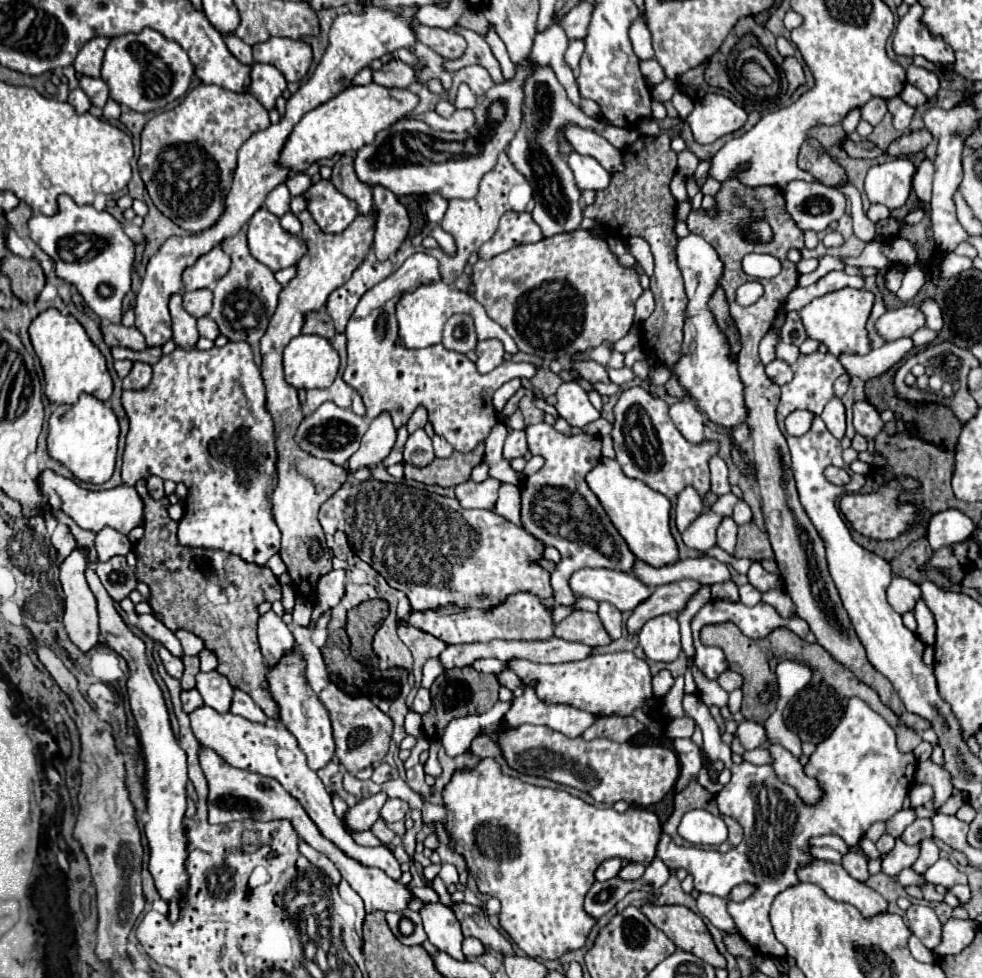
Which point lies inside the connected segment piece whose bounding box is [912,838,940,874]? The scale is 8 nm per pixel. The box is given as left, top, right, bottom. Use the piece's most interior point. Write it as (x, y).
(929, 851)

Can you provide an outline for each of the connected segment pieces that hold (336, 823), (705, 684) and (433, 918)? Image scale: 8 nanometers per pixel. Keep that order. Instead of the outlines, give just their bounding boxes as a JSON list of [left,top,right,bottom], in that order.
[[190,706,402,878],[692,666,728,706],[420,902,464,960]]

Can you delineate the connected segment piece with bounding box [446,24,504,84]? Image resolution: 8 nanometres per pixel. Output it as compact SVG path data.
M456 24L452 30L456 30L460 36L466 38L468 48L466 48L466 52L464 52L464 56L462 56L460 60L448 62L446 68L448 68L448 70L460 70L462 66L468 66L468 64L480 64L480 66L484 66L484 68L490 72L490 76L492 76L492 80L494 80L496 84L502 82L504 78L502 78L500 64L498 64L498 60L494 58L494 54L492 54L492 50L490 50L490 46L486 44L486 40L484 40L480 34L468 30L468 28L460 28L460 24Z

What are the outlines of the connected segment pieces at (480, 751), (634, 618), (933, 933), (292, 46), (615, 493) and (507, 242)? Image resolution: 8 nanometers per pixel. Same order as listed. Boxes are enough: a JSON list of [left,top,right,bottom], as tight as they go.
[[470,734,502,758],[626,580,700,634],[906,904,942,950],[254,38,312,82],[586,458,678,566],[478,212,542,260]]

